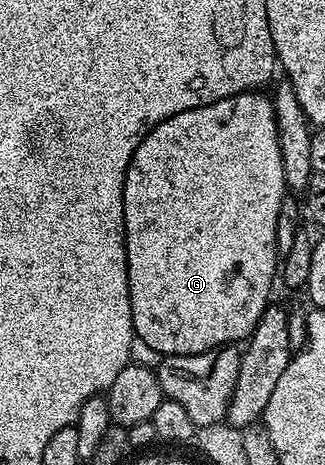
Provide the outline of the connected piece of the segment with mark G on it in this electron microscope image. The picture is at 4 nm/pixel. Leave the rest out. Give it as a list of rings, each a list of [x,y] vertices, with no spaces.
[[[259,91],[238,93],[227,98],[226,101],[214,101],[208,105],[204,105],[201,109],[186,109],[185,111],[181,111],[179,116],[165,119],[157,127],[153,127],[153,131],[149,131],[149,135],[145,135],[145,139],[141,139],[137,151],[133,151],[133,159],[131,160],[130,167],[127,169],[125,183],[123,184],[123,242],[125,243],[125,251],[127,252],[127,282],[129,283],[131,314],[133,315],[133,327],[135,328],[136,338],[140,342],[144,341],[153,352],[159,353],[158,355],[166,355],[168,357],[193,355],[206,349],[217,349],[221,345],[246,342],[251,336],[252,328],[258,325],[261,315],[267,310],[267,306],[272,300],[271,284],[277,281],[277,253],[275,257],[275,249],[277,250],[277,246],[279,245],[279,215],[285,209],[285,205],[283,205],[283,191],[285,192],[287,183],[283,175],[281,147],[279,146],[278,127],[275,122],[272,98],[267,95],[266,97],[262,97],[261,94],[262,92]]]

